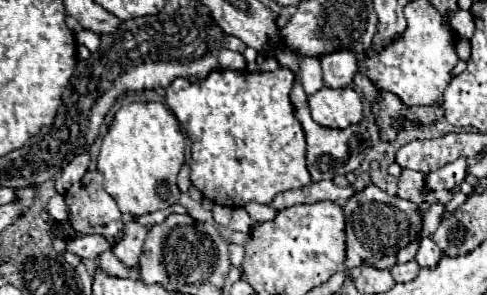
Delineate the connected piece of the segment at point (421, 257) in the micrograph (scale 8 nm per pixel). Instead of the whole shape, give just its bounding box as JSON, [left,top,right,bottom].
[415,237,441,267]

